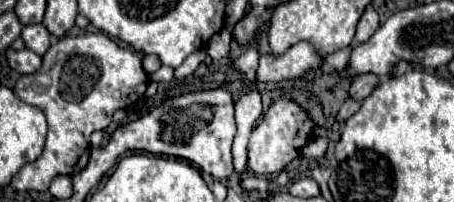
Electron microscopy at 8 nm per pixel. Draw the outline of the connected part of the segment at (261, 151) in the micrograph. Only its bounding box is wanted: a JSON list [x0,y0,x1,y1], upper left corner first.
[248,99,314,175]

